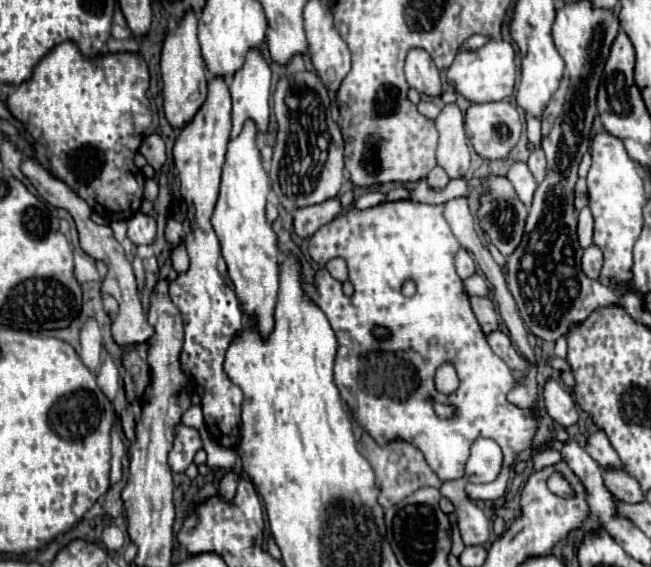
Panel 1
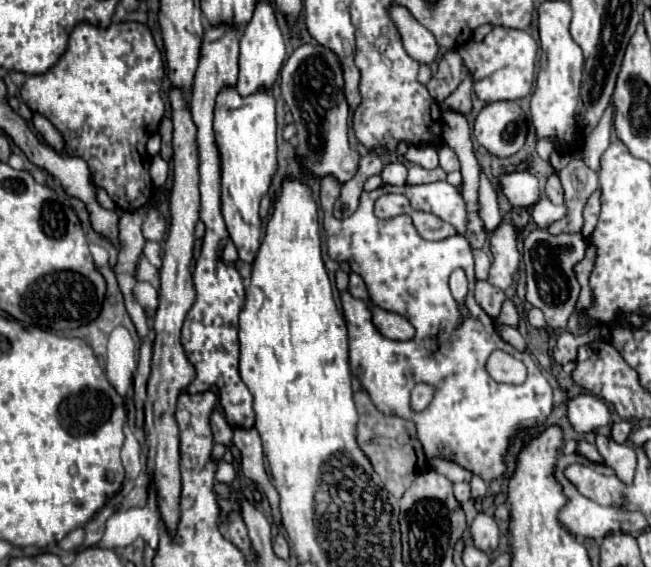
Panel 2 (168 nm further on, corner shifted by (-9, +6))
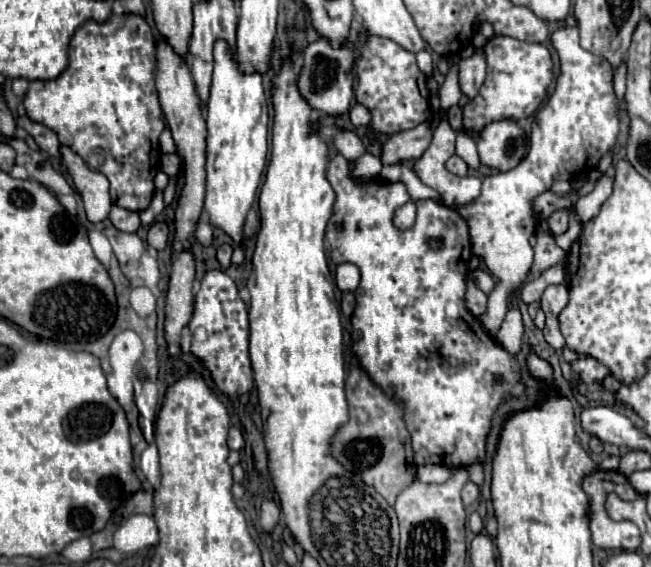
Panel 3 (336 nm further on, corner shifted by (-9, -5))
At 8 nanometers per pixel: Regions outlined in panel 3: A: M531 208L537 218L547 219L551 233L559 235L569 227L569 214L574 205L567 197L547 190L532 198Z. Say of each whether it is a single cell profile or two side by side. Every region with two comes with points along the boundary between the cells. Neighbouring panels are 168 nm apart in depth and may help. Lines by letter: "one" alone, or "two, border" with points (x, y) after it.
A: two, border (570, 211), (563, 207), (556, 208), (547, 218)

